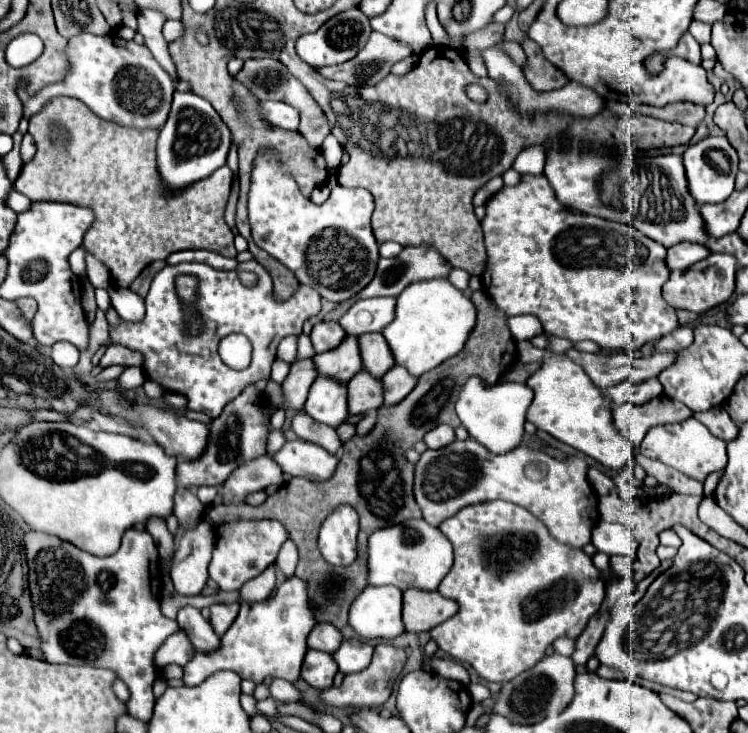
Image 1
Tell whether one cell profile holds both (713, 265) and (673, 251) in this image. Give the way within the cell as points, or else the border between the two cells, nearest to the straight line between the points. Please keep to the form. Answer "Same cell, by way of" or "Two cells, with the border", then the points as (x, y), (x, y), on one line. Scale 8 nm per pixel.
Two cells, with the border (671, 271), (687, 270), (696, 262), (699, 262), (701, 259), (707, 258), (710, 255), (711, 251)

